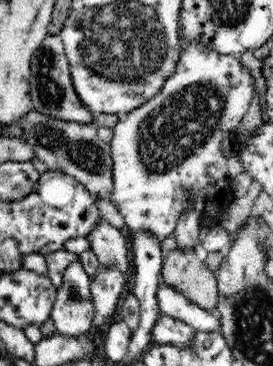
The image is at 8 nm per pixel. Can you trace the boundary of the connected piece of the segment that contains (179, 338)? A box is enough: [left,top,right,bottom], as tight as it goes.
[153,315,196,349]

